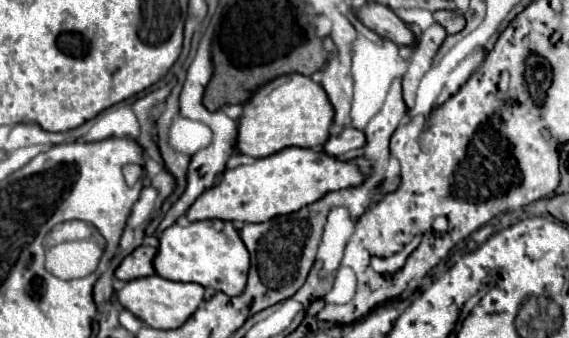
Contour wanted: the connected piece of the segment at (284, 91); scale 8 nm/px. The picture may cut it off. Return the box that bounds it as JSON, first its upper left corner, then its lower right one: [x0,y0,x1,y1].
[222,73,334,159]

